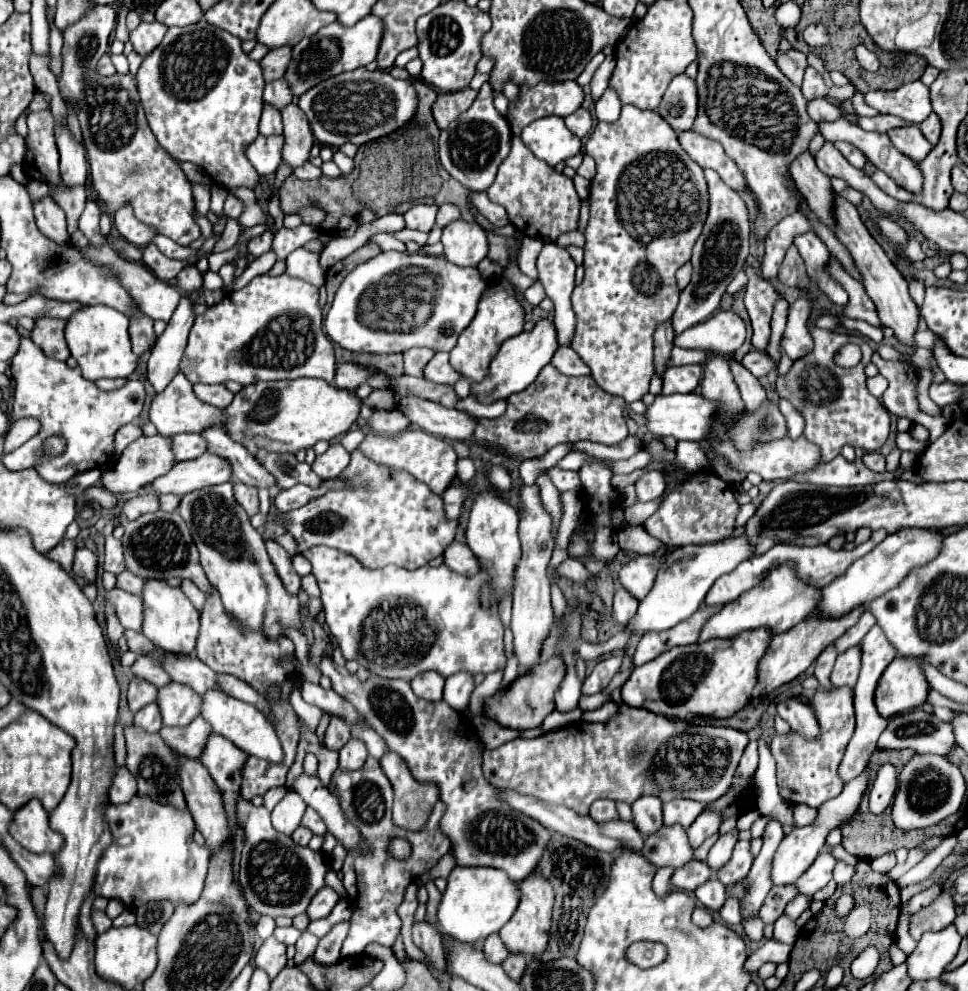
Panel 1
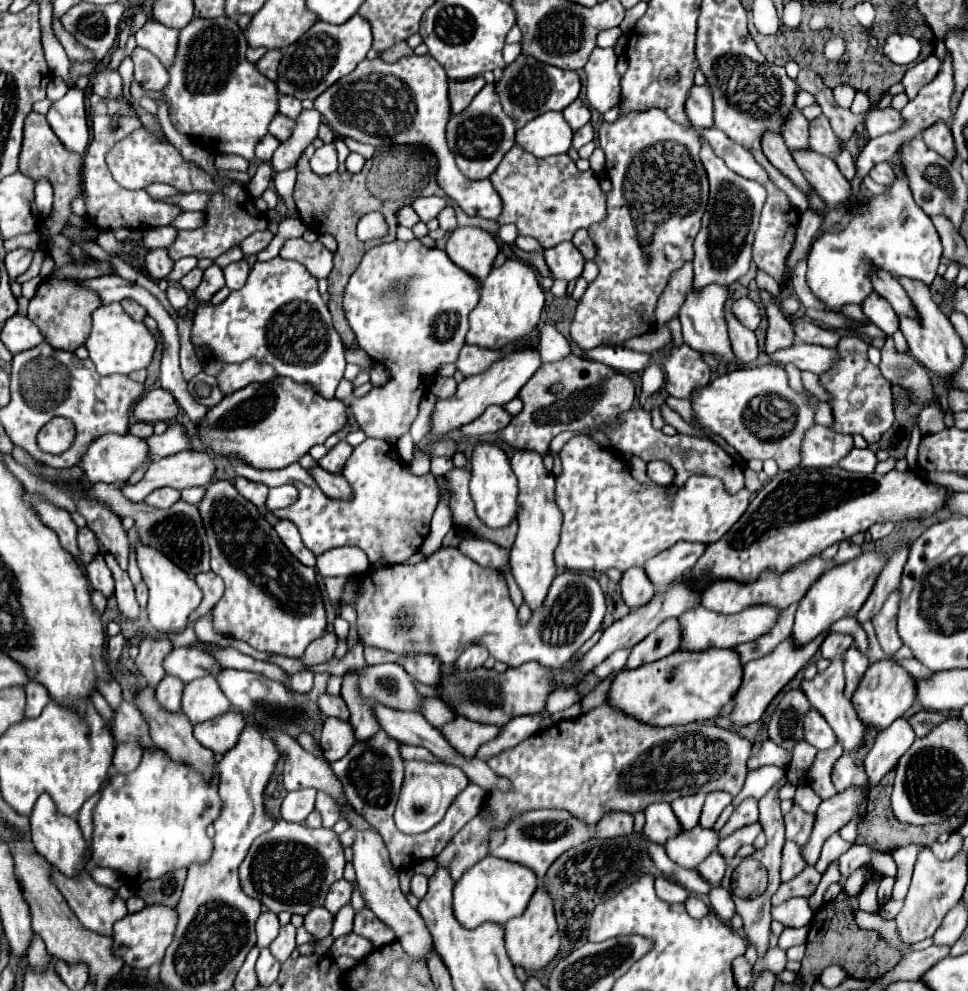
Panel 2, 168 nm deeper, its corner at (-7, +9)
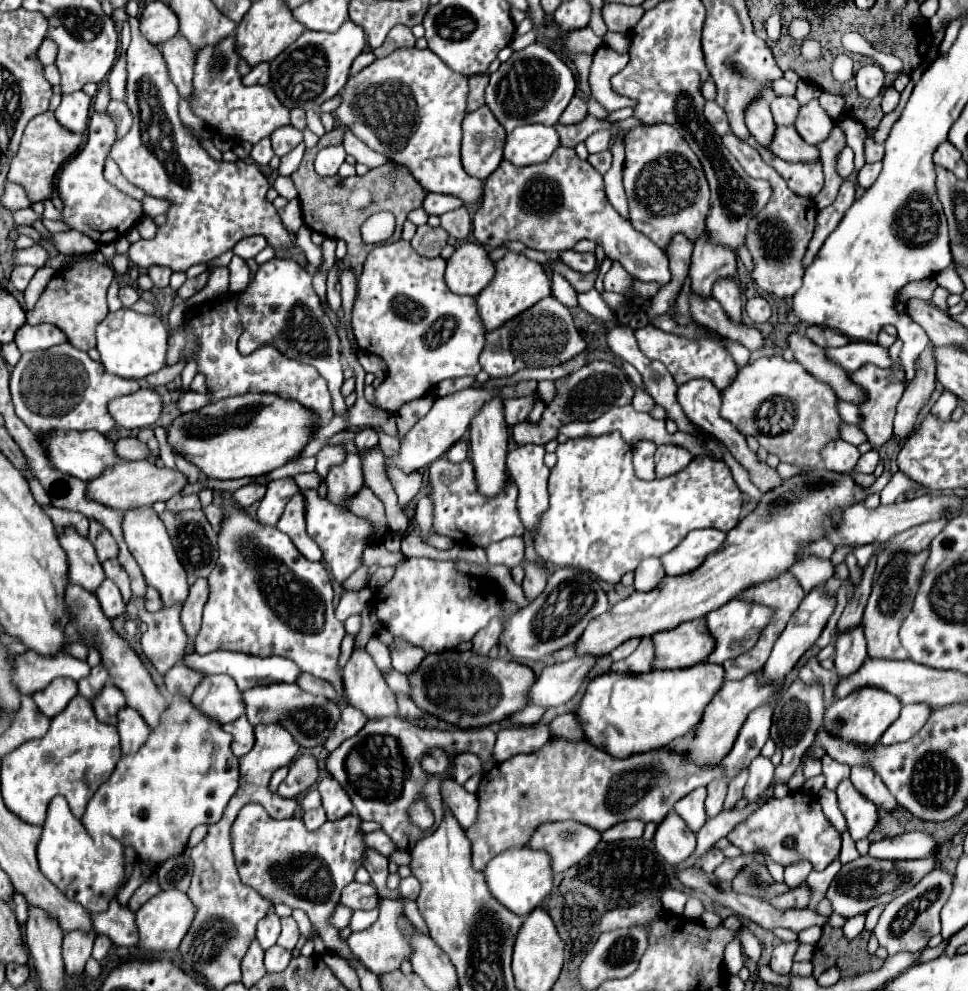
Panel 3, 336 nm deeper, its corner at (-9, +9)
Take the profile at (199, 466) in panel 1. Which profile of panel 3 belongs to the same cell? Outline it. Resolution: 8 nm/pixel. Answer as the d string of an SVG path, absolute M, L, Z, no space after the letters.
M119 460L117 466L113 466L111 470L103 472L99 478L91 480L91 484L87 484L87 496L103 502L105 506L117 508L117 510L135 510L135 508L147 508L149 504L157 502L157 500L167 500L173 494L181 492L187 486L187 478L183 472L179 470L171 470L171 468L159 468L155 464L151 464L149 460L141 460L141 462L129 462L129 460Z

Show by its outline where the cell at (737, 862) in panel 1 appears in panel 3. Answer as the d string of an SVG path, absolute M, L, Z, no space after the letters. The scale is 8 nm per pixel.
M799 790L791 792L783 800L773 798L765 802L747 820L735 826L727 834L727 840L737 848L741 848L743 854L755 852L757 848L765 848L771 860L783 866L787 866L795 858L807 858L815 870L825 870L825 866L831 864L841 850L841 836L825 818L817 796L803 794Z

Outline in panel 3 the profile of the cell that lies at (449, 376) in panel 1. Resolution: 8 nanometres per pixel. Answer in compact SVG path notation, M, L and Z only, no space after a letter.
M549 296L543 298L543 302L537 302L537 306L531 306L531 310L519 314L519 318L507 322L507 326L485 334L485 346L479 356L479 364L491 378L503 378L519 372L521 368L545 368L563 364L585 348L587 342L575 328L567 306Z

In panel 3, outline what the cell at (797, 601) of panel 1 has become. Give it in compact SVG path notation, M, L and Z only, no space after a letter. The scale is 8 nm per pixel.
M705 618L695 620L695 622L681 622L679 626L675 626L671 630L653 634L653 642L655 642L655 652L657 652L655 668L663 668L663 670L687 668L691 664L699 664L707 658L707 654L711 654L715 650L715 638L707 628Z

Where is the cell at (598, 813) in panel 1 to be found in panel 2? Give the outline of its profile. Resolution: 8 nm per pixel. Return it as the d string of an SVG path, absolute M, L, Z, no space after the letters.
M625 812L605 814L595 826L595 832L597 838L617 838L617 836L633 834L633 816Z

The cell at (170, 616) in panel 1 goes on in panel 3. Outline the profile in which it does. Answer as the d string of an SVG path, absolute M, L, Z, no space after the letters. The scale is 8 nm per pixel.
M139 508L139 510L127 510L123 518L123 534L125 542L141 566L141 572L145 576L147 586L153 586L163 600L163 606L173 606L173 604L183 604L189 596L189 584L187 584L187 574L173 550L171 538L159 520L159 516L151 508Z

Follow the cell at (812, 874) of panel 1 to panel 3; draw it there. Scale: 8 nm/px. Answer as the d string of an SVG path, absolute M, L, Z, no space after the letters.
M909 832L895 838L885 838L881 842L873 842L867 854L881 860L917 860L925 858L935 846L937 844L929 834Z

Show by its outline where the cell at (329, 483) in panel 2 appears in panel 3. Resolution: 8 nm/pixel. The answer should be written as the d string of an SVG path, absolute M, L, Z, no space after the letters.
M363 486L353 498L349 498L345 506L361 518L371 518L371 522L385 522L383 502L367 486Z

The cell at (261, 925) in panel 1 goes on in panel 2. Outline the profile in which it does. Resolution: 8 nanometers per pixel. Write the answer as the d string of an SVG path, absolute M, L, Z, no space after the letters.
M263 912L263 914L257 918L255 932L257 932L257 946L259 946L259 948L269 946L269 944L277 938L277 934L279 934L279 918L277 918L277 914L273 914L273 912Z

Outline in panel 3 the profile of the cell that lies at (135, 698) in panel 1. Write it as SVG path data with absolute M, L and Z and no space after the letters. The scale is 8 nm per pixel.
M135 598L131 602L135 616L147 624L147 632L141 636L143 654L159 674L165 674L179 662L179 658L183 658L189 644L179 620L181 606L171 606L171 610L147 612L141 598Z

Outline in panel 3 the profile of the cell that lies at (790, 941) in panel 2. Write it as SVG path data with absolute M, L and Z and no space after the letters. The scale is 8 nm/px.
M793 940L793 942L781 942L775 950L773 950L773 954L771 954L771 970L773 972L779 972L779 974L783 974L783 972L789 972L791 970L791 964L793 964L793 956L795 956L795 952L797 952L797 948L799 948L799 940Z

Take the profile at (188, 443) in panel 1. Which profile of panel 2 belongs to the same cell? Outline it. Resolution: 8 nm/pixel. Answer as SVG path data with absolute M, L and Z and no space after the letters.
M179 424L169 426L169 430L161 436L157 436L157 434L149 436L145 442L149 446L149 454L155 458L177 454L181 450L187 450L187 446L189 446L189 438L183 434L183 428Z

